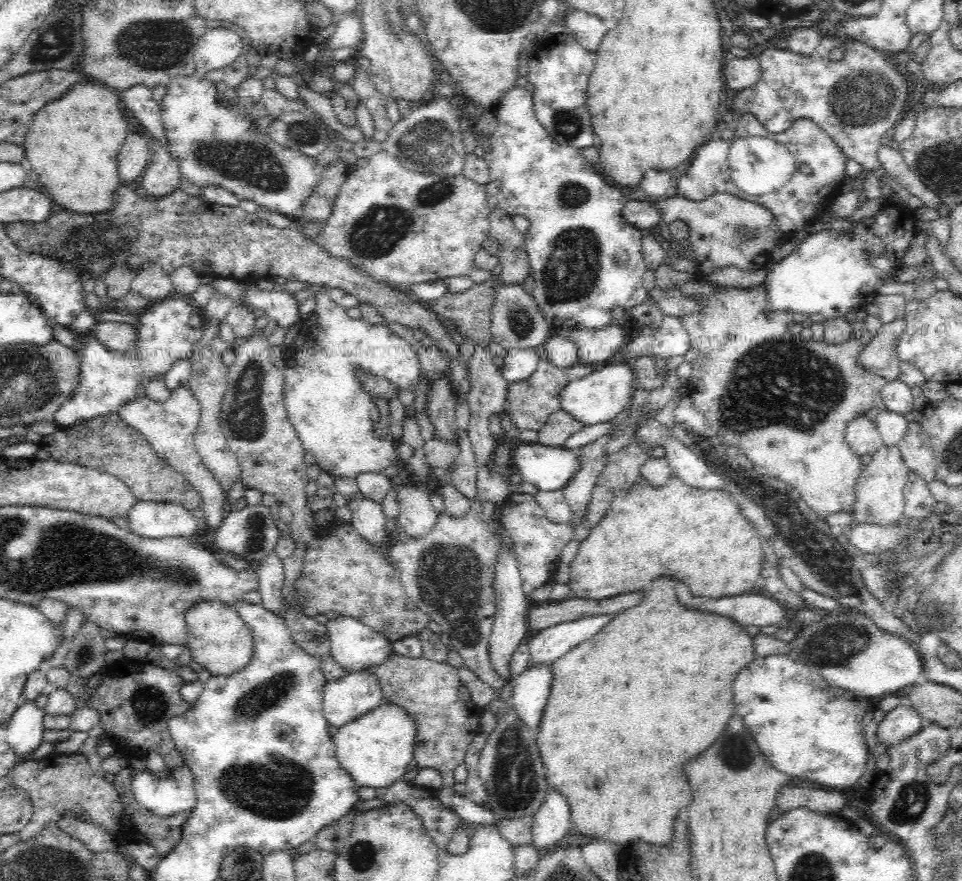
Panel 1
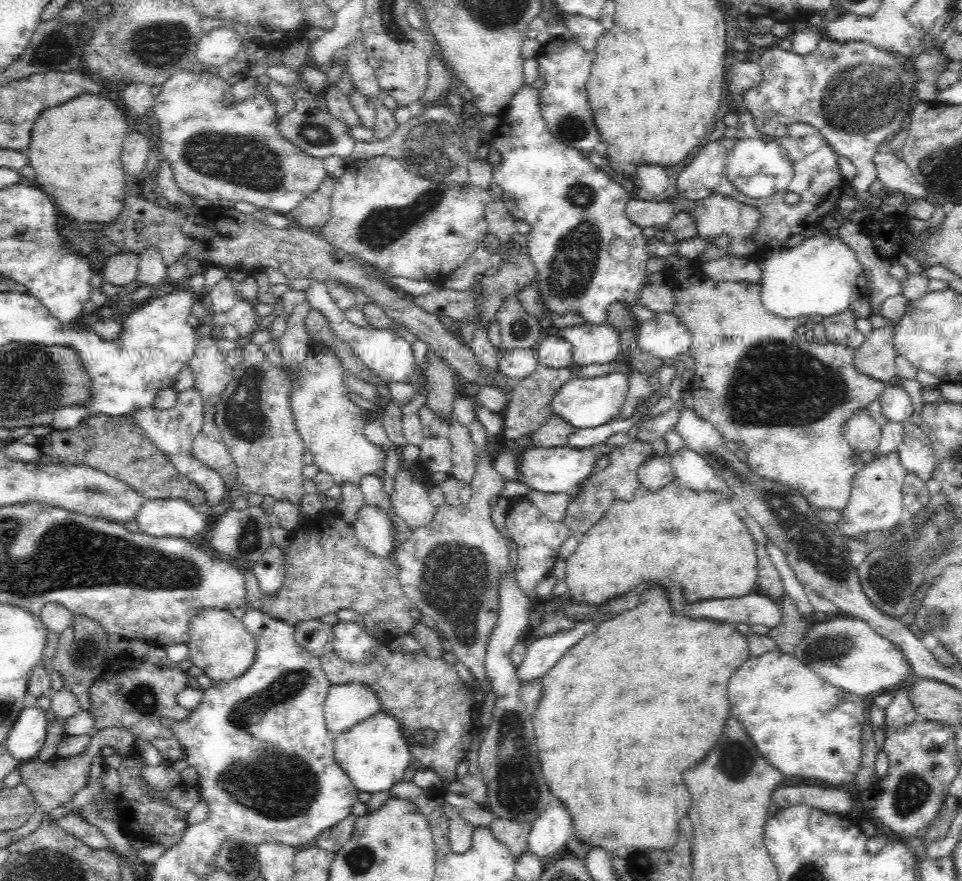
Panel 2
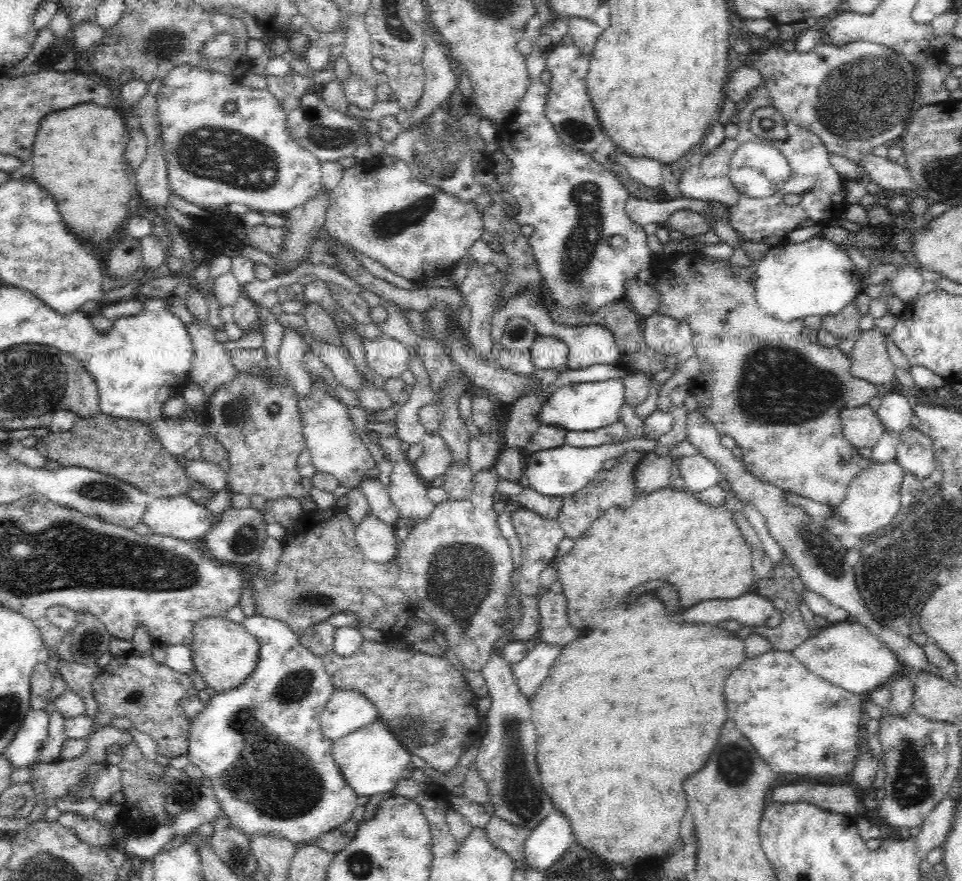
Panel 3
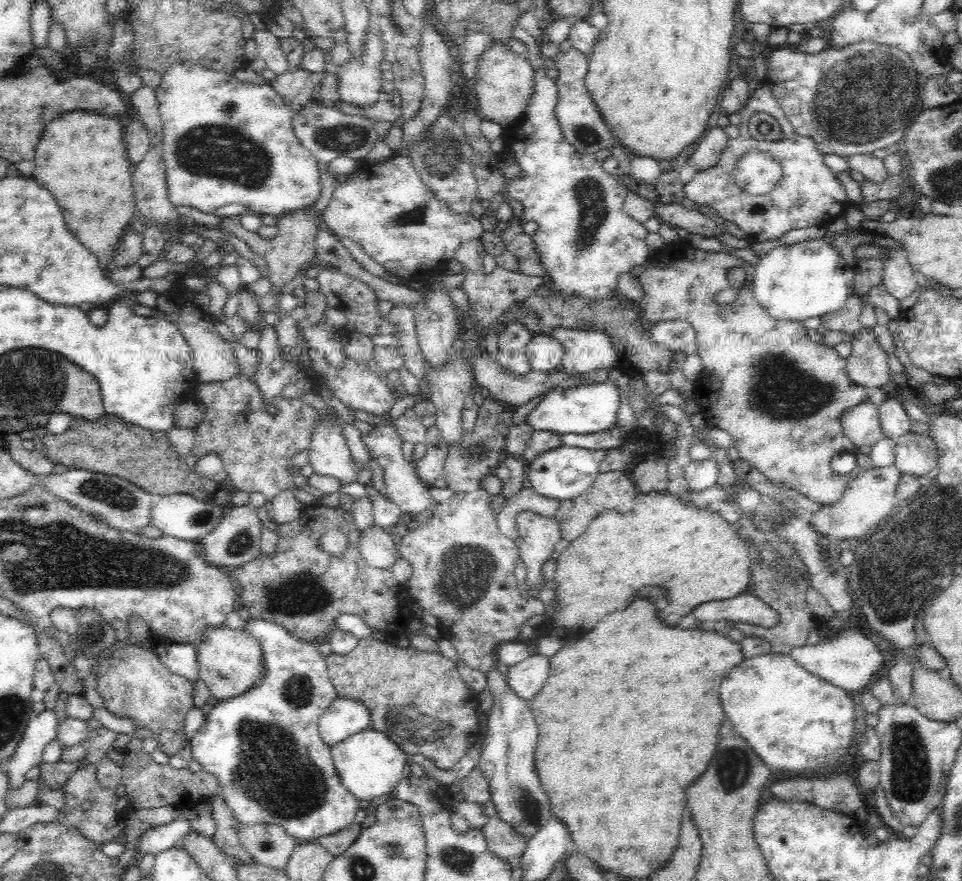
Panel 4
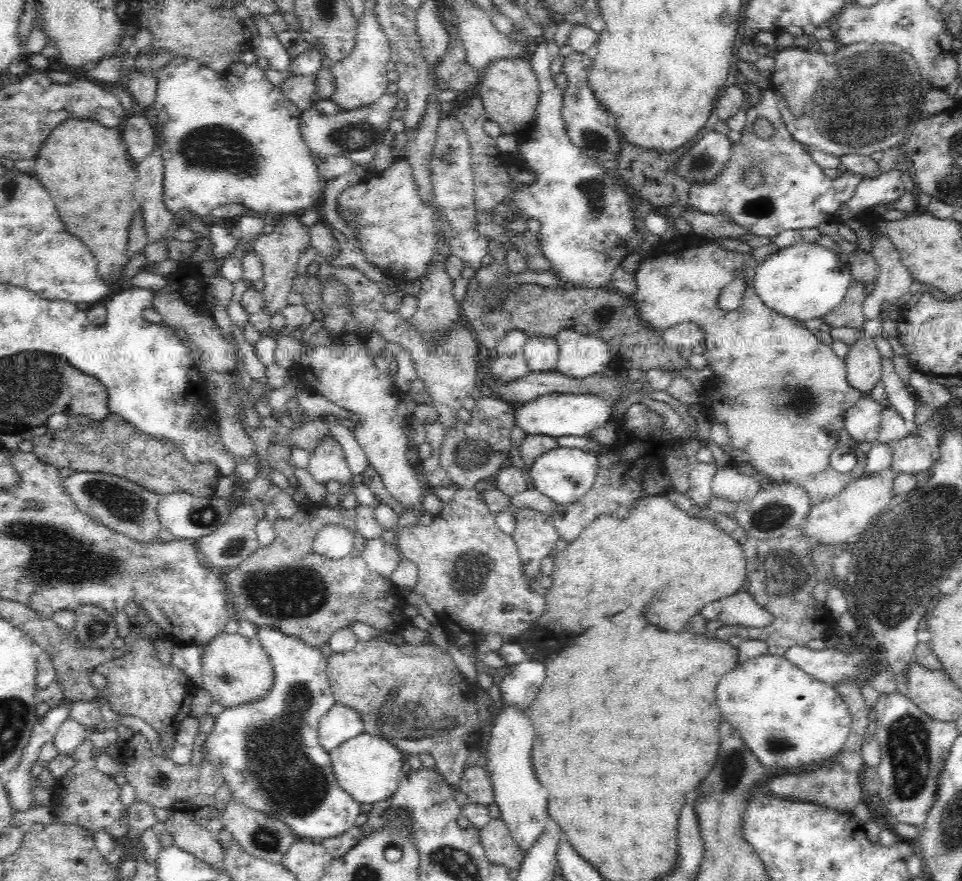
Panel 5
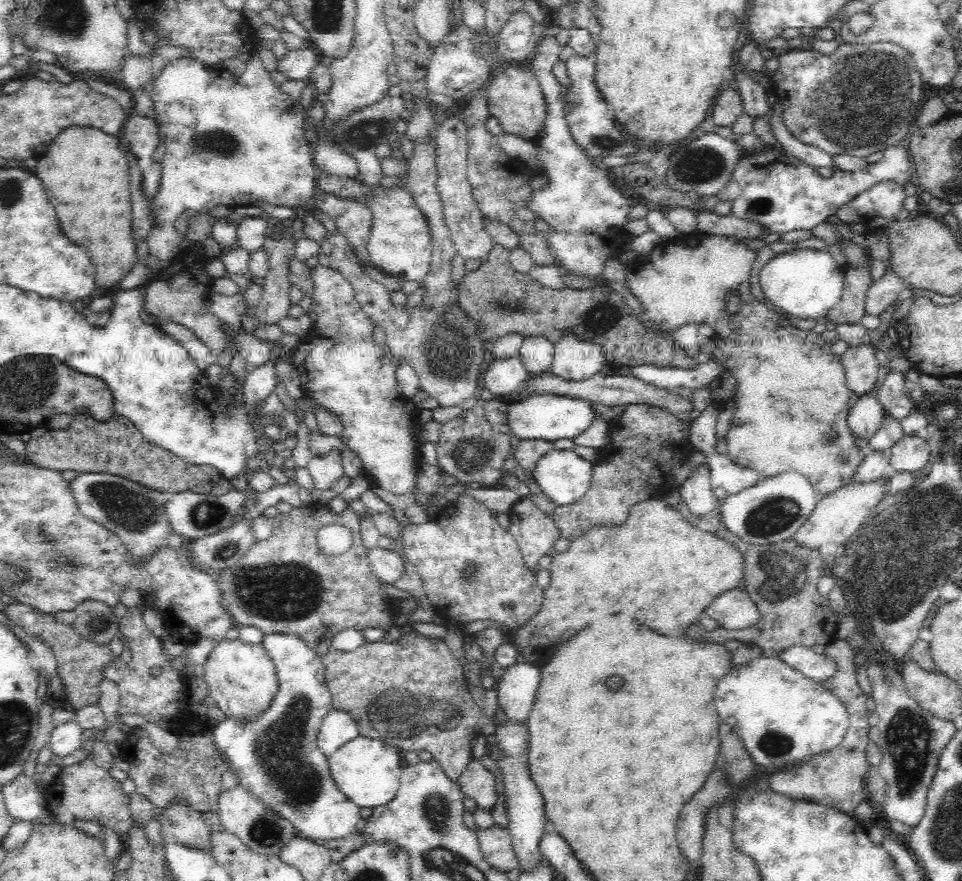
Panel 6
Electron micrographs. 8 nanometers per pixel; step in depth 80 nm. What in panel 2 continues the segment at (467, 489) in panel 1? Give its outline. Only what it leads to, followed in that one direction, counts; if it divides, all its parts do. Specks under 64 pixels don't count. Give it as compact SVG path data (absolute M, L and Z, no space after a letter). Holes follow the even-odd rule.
M455 420L442 426L443 433L450 440L453 449L452 468L450 476L470 485L475 475L475 449L469 430Z

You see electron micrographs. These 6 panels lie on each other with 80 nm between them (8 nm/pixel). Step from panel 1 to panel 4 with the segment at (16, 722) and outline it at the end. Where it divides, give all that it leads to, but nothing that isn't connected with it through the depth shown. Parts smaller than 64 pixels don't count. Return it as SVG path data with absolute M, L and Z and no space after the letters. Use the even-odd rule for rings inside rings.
M44 709L38 714L32 714L28 726L22 734L22 740L14 748L6 771L11 789L20 788L25 782L26 772L42 763L42 753L47 744L55 738L57 732L56 714Z

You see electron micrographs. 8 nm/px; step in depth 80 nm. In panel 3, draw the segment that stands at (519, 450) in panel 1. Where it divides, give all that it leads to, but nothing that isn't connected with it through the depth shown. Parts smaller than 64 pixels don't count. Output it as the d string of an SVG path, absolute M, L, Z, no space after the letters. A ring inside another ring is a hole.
M641 437L634 438L630 442L602 444L591 448L574 448L565 445L549 450L538 450L532 455L526 455L523 474L528 478L530 488L536 492L546 496L560 495L564 499L570 498L578 490L582 490L603 469L602 464L605 460L616 458L631 449L646 451L646 454L651 455L656 443L656 440L647 440Z

